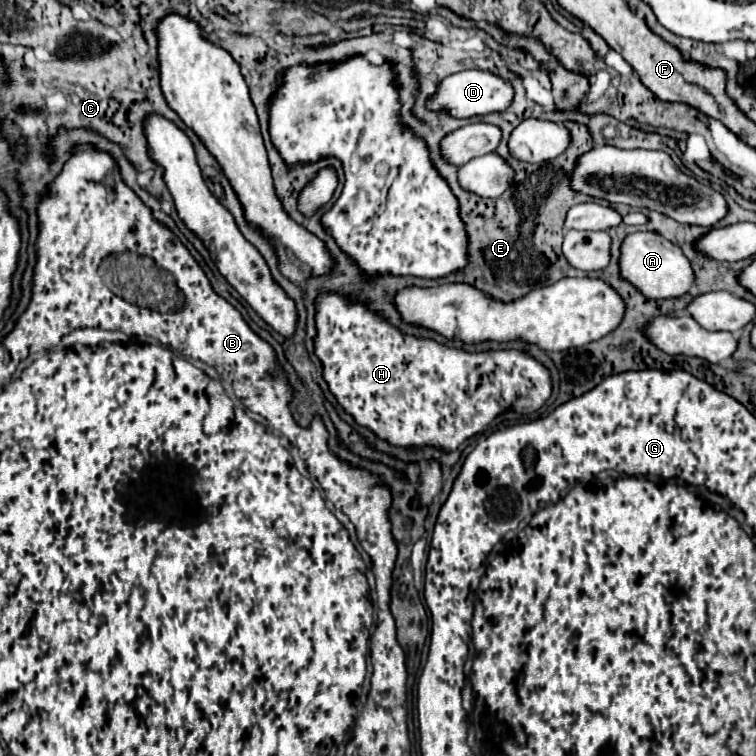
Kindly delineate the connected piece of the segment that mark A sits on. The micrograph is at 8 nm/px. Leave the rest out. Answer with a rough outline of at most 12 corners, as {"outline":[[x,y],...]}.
{"outline":[[658,233],[622,243],[620,273],[650,299],[696,283],[682,249]]}

